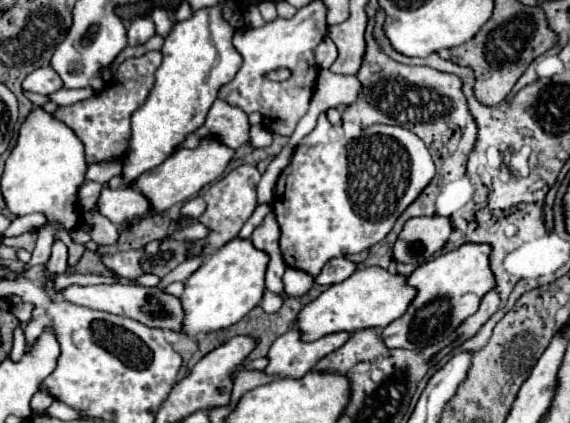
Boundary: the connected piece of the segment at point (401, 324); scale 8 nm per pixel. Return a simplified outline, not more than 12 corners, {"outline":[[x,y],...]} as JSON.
{"outline":[[464,243],[422,263],[388,347],[444,341],[496,287],[492,245]]}

